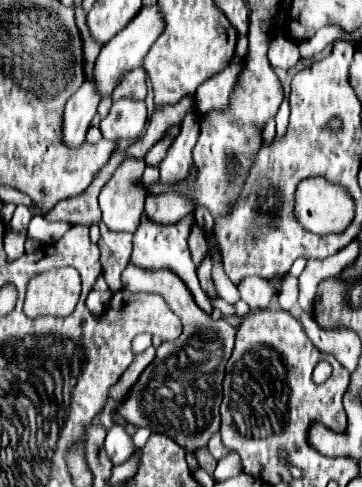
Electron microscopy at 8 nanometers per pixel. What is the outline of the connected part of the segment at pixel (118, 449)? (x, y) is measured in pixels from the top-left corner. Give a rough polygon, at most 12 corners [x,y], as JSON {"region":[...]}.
{"region":[[115,424],[105,438],[111,462],[123,464],[135,452],[131,436]]}

